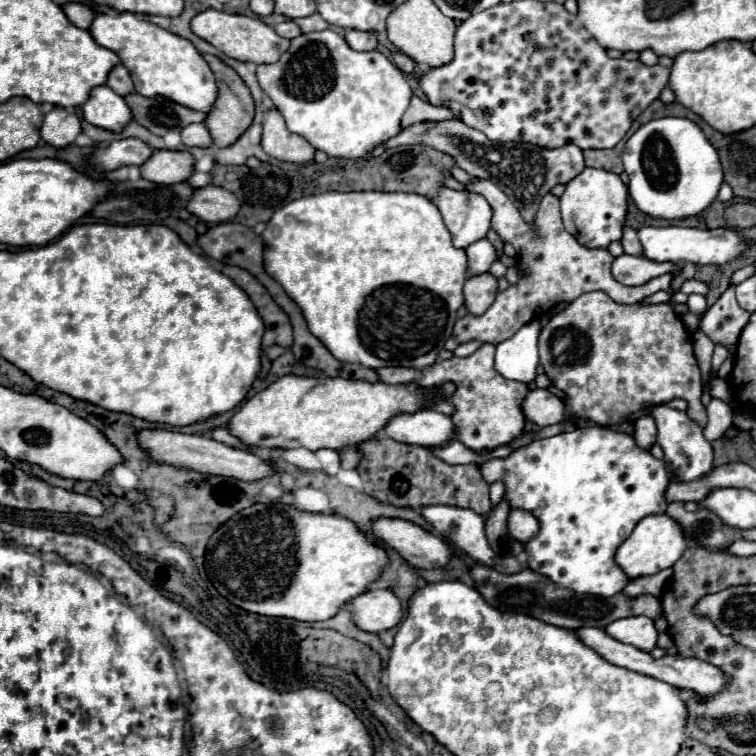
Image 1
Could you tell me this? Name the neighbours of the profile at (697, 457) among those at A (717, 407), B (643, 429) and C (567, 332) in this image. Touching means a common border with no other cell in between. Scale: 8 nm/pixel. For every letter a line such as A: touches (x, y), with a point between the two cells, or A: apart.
A: touches (704, 435)
B: touches (655, 424)
C: touches (694, 421)

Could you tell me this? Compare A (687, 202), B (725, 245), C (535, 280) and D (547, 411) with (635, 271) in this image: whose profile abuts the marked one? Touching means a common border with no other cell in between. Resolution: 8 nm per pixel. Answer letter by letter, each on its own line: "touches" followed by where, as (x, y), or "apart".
A: apart
B: touches (662, 261)
C: touches (634, 285)
D: apart

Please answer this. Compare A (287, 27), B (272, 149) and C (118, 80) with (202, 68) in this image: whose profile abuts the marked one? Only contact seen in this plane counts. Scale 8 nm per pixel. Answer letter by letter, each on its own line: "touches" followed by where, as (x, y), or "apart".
A: apart
B: apart
C: touches (130, 75)

